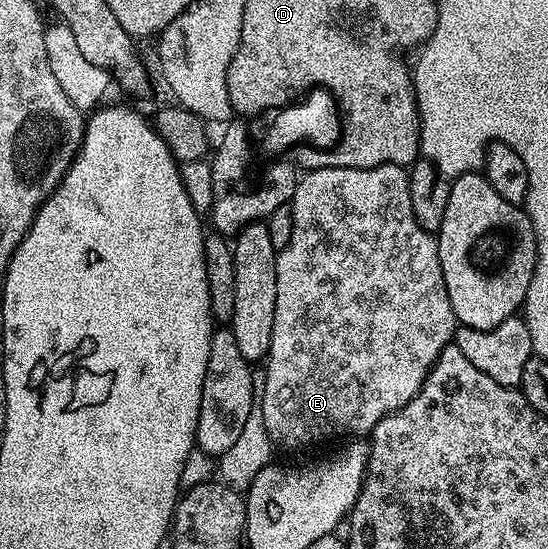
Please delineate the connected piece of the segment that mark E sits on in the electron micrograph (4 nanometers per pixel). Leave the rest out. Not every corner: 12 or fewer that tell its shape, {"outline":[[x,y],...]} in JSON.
{"outline":[[312,168],[272,445],[370,437],[457,321],[409,172]]}

